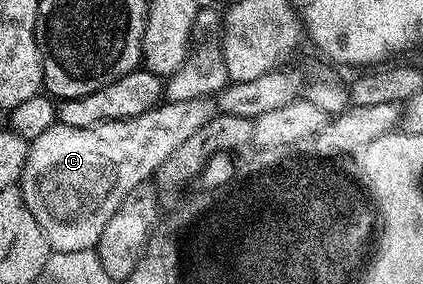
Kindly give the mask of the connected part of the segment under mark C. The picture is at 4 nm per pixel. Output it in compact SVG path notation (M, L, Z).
M209 96L188 98L188 102L162 102L157 108L148 110L136 118L127 120L106 120L95 128L73 128L54 123L40 138L29 141L30 153L24 162L20 187L32 218L40 222L47 244L55 252L97 249L100 234L108 226L108 218L124 202L124 198L134 188L145 185L154 173L187 138L192 138L200 126L204 126L216 114L216 104Z

